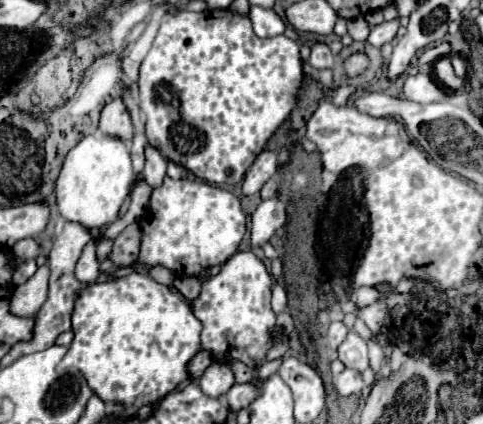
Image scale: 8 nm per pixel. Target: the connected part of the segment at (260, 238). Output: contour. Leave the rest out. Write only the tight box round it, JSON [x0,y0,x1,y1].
[251,199,287,245]

